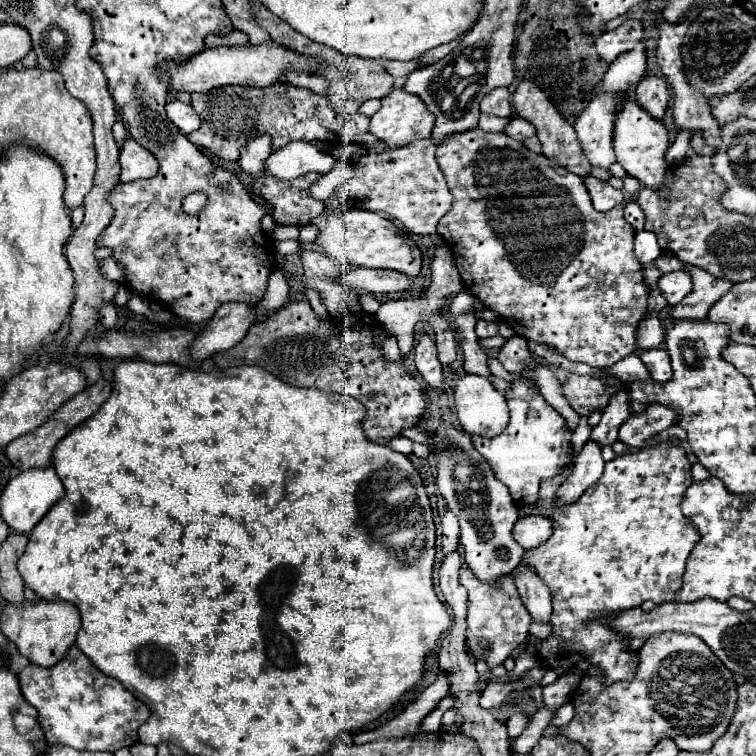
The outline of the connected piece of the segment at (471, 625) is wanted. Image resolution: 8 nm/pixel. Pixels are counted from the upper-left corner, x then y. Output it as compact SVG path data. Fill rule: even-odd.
M462 566L460 568L460 584L468 590L468 630L466 630L466 648L474 658L482 658L486 644L488 654L484 656L490 668L502 664L510 652L520 644L520 632L528 632L532 618L524 604L520 604L520 596L516 586L512 584L512 576L500 580L500 588L492 588L472 576L472 572Z

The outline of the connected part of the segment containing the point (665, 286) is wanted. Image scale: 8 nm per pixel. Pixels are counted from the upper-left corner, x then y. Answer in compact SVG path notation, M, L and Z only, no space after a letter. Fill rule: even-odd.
M670 272L658 280L658 288L664 292L670 306L676 306L686 294L692 292L692 278L688 272Z

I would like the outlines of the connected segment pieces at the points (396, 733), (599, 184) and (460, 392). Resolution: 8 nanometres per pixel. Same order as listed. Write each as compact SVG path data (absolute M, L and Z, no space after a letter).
M440 672L436 682L420 694L416 702L412 702L406 710L402 710L396 718L384 724L378 730L365 730L356 733L353 737L355 745L362 745L379 738L394 738L416 734L420 722L436 708L436 704L448 694L448 674Z
M588 176L588 178L584 178L584 184L586 184L586 188L590 192L590 198L592 198L592 204L594 204L594 208L598 212L608 212L614 206L618 206L618 204L624 202L624 192L612 188L604 180Z
M466 374L464 378L458 380L458 386L454 390L454 398L456 398L456 410L458 410L460 428L464 432L468 432L470 436L478 434L478 436L494 438L494 436L502 434L504 428L508 426L506 398L492 386L492 382L488 378Z

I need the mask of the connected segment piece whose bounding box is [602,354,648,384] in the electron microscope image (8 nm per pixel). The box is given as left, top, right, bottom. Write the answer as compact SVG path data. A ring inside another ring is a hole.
M630 354L624 360L620 360L620 362L612 364L612 366L608 366L608 368L604 368L602 374L604 376L612 376L612 378L618 376L618 380L622 380L626 384L630 384L634 380L648 378L648 370L644 368L644 364L638 360L636 354Z

